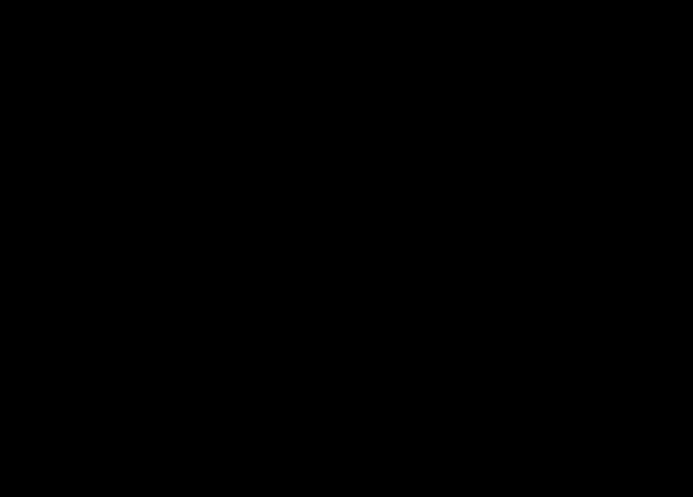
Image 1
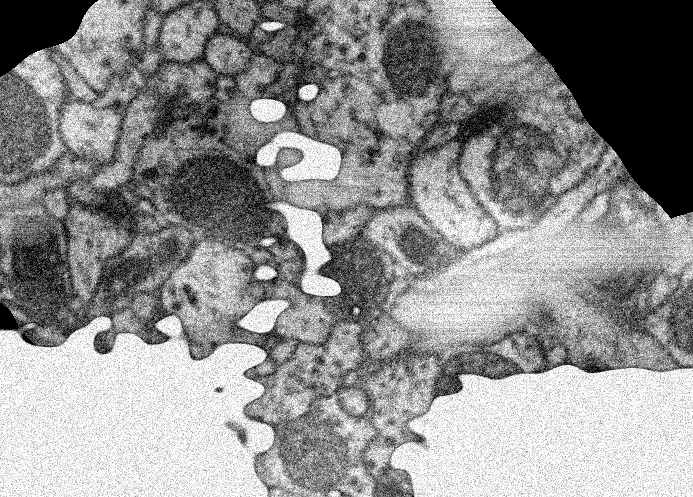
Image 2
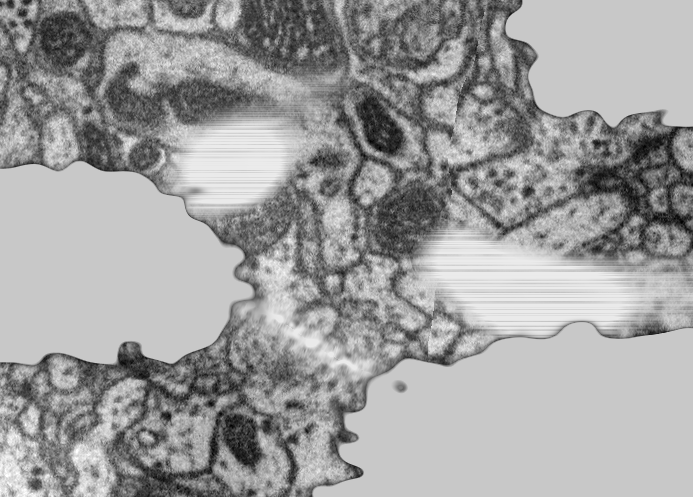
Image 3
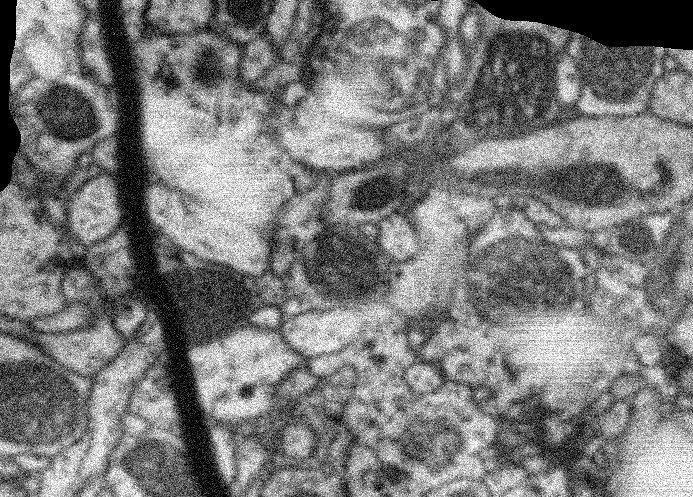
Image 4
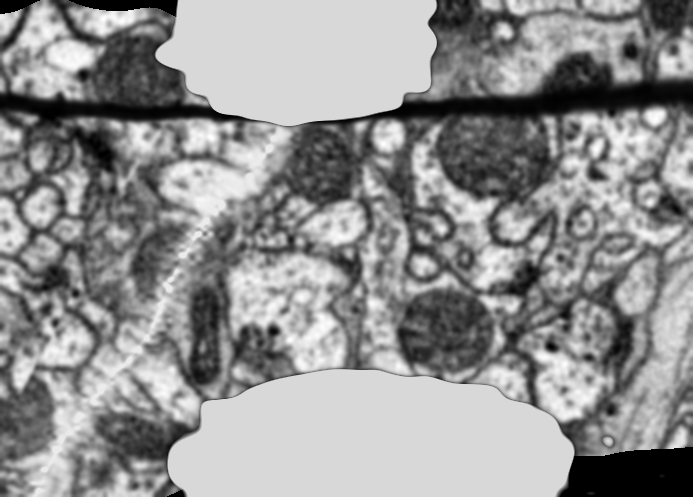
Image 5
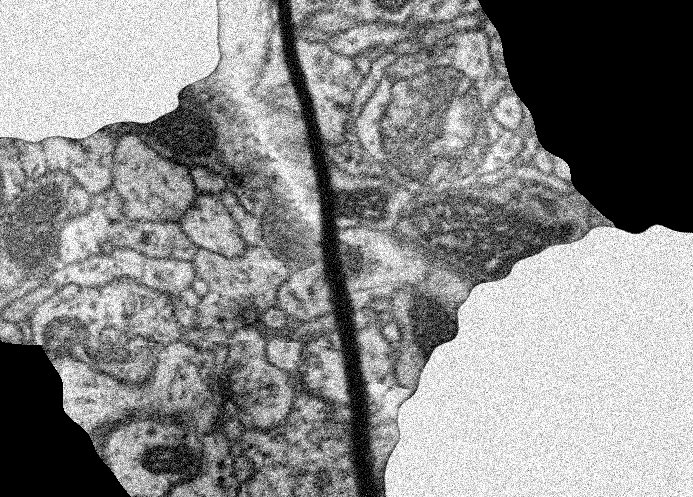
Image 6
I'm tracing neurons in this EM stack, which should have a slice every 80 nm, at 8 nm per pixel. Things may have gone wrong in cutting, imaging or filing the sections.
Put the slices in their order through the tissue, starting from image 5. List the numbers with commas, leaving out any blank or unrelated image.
5, 2, 4, 3, 6

